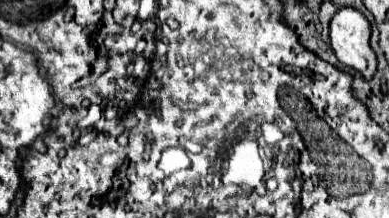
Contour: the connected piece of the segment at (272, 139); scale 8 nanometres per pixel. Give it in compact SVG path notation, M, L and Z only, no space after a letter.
M265 122L260 127L261 136L264 139L265 143L270 147L274 147L282 138L284 134L278 128L275 123Z

